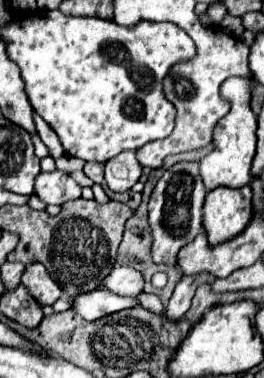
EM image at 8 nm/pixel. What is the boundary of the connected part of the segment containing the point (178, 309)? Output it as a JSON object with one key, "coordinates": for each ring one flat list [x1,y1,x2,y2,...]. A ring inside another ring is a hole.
{"coordinates":[[193,275,193,277,183,277,177,287,175,287,175,293,165,309,165,315,169,321,181,321,185,317,185,313,189,311,191,307,191,299,193,299,193,293,195,289,205,283,209,279,209,275]]}

